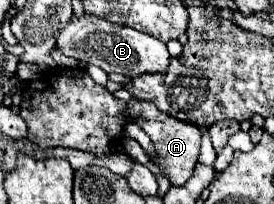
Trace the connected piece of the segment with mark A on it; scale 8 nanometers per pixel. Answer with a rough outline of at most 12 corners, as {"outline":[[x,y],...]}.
{"outline":[[130,99],[126,119],[150,137],[174,187],[192,177],[202,129]]}

